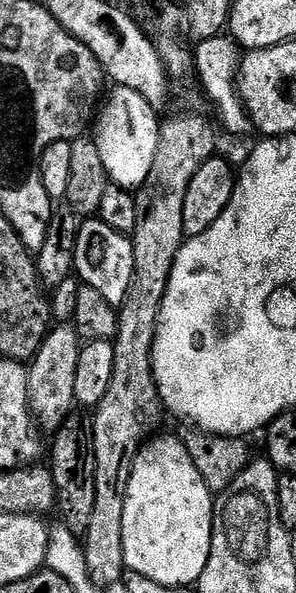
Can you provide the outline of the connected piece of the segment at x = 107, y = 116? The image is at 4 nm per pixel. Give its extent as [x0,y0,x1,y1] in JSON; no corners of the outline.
[94,87,162,190]

